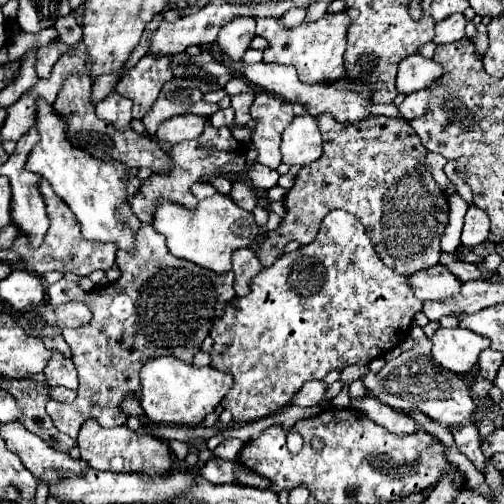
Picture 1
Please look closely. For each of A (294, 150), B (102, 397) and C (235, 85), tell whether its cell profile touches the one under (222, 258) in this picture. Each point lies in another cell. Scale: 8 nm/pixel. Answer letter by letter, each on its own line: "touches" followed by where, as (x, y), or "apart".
A: apart
B: touches (183, 258)
C: apart

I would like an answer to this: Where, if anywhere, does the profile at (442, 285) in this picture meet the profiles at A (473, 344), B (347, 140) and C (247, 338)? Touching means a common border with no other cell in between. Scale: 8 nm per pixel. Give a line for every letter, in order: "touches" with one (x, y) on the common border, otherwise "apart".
A: apart
B: touches (423, 269)
C: touches (413, 290)

